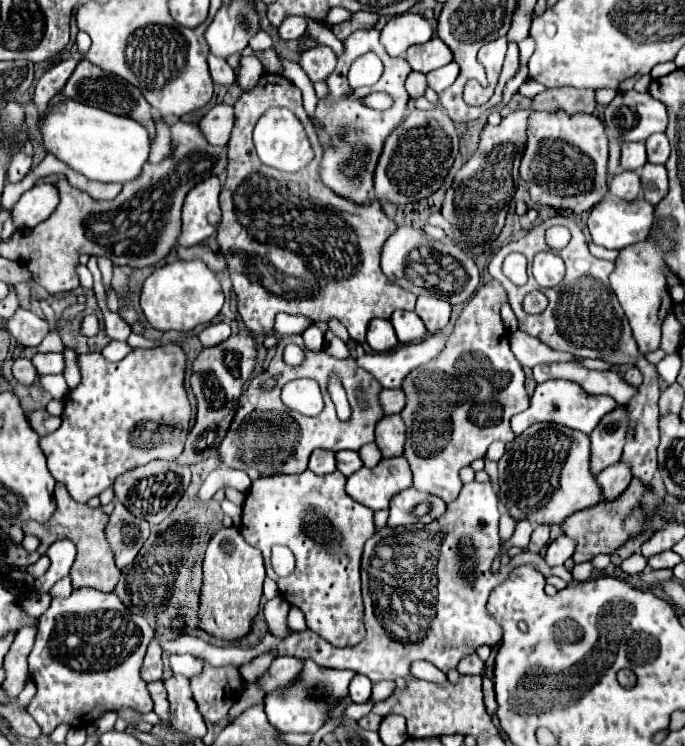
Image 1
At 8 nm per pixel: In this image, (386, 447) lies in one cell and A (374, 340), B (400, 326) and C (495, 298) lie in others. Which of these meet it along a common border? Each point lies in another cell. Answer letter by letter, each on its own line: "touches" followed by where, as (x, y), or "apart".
A: apart
B: apart
C: touches (405, 432)

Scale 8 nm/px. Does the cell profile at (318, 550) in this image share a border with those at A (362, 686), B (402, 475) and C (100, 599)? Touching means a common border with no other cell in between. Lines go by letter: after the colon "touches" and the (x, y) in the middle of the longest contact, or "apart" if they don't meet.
A: apart
B: touches (355, 499)
C: apart

